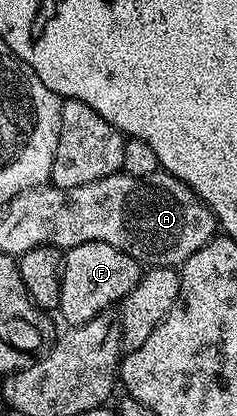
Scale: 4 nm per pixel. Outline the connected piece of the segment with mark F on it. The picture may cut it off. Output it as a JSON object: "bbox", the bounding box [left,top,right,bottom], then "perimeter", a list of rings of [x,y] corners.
{"bbox":[58,241,144,327],"perimeter":[[[101,241],[68,247],[63,255],[59,276],[61,291],[58,314],[63,314],[64,321],[71,327],[88,323],[93,317],[104,314],[111,306],[114,308],[122,301],[135,288],[143,272],[144,268],[133,257],[129,257],[129,253],[121,253],[121,249],[105,245]]]}

